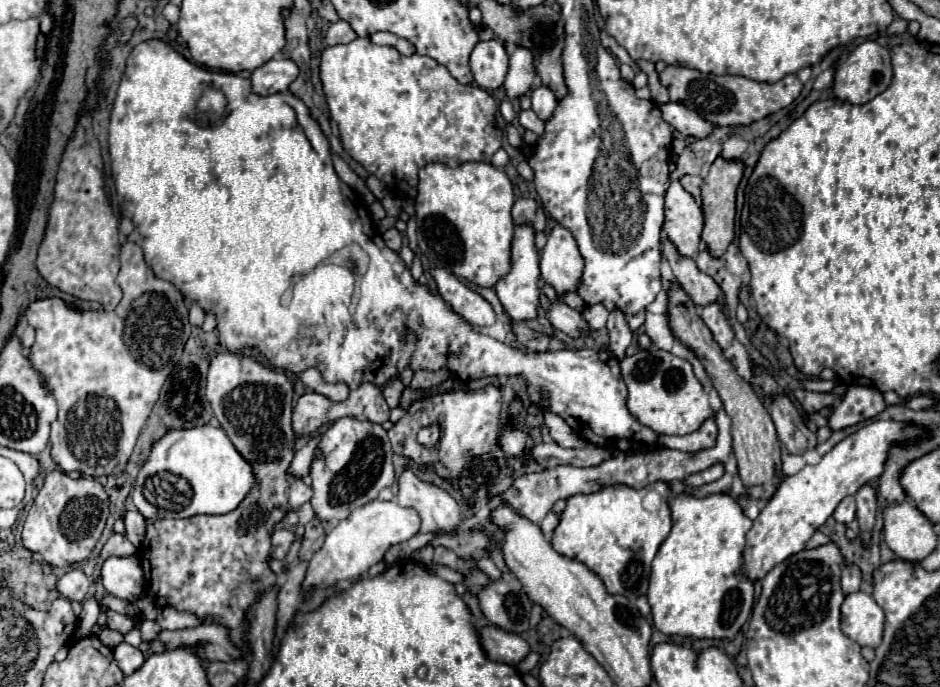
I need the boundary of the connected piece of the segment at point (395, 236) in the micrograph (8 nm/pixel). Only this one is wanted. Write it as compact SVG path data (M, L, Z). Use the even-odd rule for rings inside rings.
M390 229L390 231L386 231L384 233L384 241L386 241L386 245L392 249L392 251L400 251L400 247L402 247L402 235L396 231L396 229Z

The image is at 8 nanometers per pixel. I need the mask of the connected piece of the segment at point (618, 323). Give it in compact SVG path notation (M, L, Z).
M612 311L608 317L608 335L610 335L610 349L618 359L626 357L626 349L632 343L632 331L628 327L628 321L620 311Z

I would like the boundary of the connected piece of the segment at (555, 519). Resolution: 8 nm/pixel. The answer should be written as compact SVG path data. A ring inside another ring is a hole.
M550 511L550 513L544 517L544 521L542 521L540 529L542 529L546 535L550 535L550 533L558 527L558 523L560 523L560 515L558 515L558 513L554 513L554 511Z

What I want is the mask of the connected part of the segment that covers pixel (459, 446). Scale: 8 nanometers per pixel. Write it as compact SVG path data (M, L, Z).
M486 385L484 389L478 391L450 391L442 395L424 397L420 401L414 401L406 411L404 419L394 423L394 427L388 431L392 451L410 457L416 463L428 463L428 449L416 443L416 431L428 423L438 421L444 435L440 443L432 447L432 451L436 451L436 463L440 463L440 471L444 471L444 475L460 475L460 471L464 471L464 463L472 457L478 459L498 457L500 463L504 463L500 447L496 447L496 435L500 431L500 409L502 391L494 385Z

